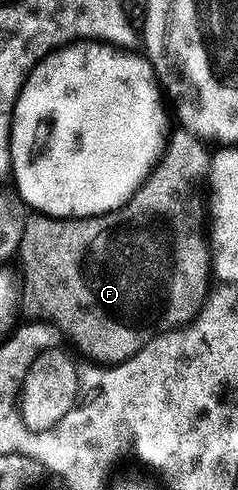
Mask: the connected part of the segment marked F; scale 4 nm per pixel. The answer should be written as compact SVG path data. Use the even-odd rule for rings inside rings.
M151 174L147 177L151 185L143 186L130 197L119 209L114 209L111 213L103 213L99 217L47 217L44 213L32 212L24 223L24 233L21 235L17 260L23 264L23 277L21 273L21 305L28 313L28 318L39 323L46 323L52 329L59 330L64 338L67 337L84 353L86 360L91 363L98 363L100 366L119 365L125 359L129 359L138 351L141 346L151 340L156 332L155 316L159 313L163 301L171 301L174 297L179 297L183 289L179 285L187 285L187 309L188 314L194 315L199 312L208 292L209 285L206 285L209 273L205 268L205 253L199 248L205 245L205 205L193 199L193 197L151 197L155 193L155 177Z

